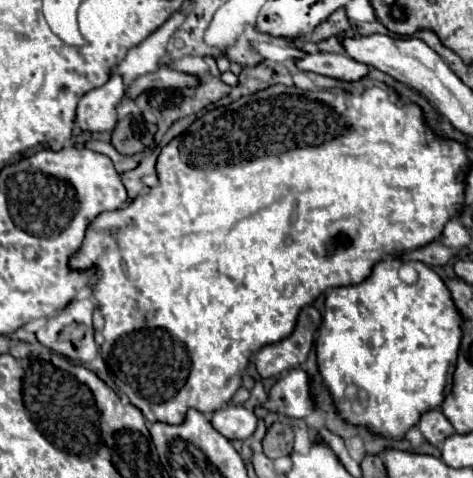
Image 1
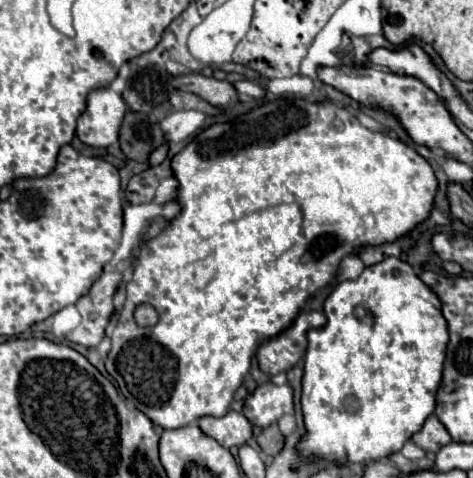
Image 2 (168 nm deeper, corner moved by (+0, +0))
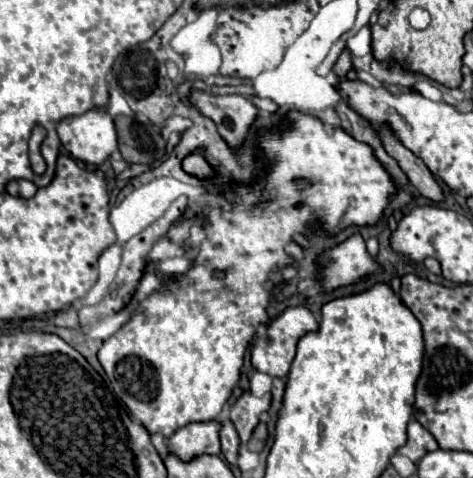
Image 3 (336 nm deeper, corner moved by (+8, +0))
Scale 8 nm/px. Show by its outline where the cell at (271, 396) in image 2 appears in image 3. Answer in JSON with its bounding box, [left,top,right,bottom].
[230,391,270,445]

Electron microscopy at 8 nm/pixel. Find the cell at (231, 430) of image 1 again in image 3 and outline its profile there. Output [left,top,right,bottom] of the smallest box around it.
[168,421,220,461]

